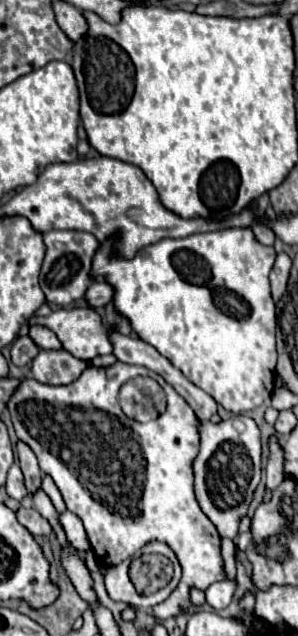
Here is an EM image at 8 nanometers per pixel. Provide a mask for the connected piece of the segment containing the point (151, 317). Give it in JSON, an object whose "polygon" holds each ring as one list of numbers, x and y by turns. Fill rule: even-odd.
{"polygon":[[225,228,223,232,203,232,203,234,191,234,187,238,163,238,155,244,149,244,147,248,141,248,133,258,123,258,115,252,115,244,117,244,117,236,107,236,107,240,99,242,99,248,93,256,93,264,91,264,91,276,99,278,107,284,111,284,115,288,115,296,113,296,113,304,115,310,125,316,133,328,133,332,137,332,137,336,145,342,151,344,161,356,167,356,167,360,171,360,171,364,175,364,175,368,179,368,183,372,183,376,187,376,187,380,191,380,195,386,199,386,201,390,205,390,219,406,223,406,225,410,233,412,233,414,243,414,249,412,257,406,261,406,273,392,275,388,275,362,277,362,277,352,275,352,275,304,269,292,269,272,275,264,275,248,273,246,263,246,255,234,253,228]]}

